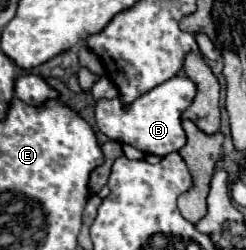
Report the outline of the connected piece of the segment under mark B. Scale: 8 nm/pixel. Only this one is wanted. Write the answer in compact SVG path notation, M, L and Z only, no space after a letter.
M173 77L141 95L127 111L121 107L119 99L101 99L95 107L97 125L113 141L123 141L143 153L163 157L165 153L179 151L187 143L187 135L181 127L181 115L193 103L195 95L197 85L189 77Z

